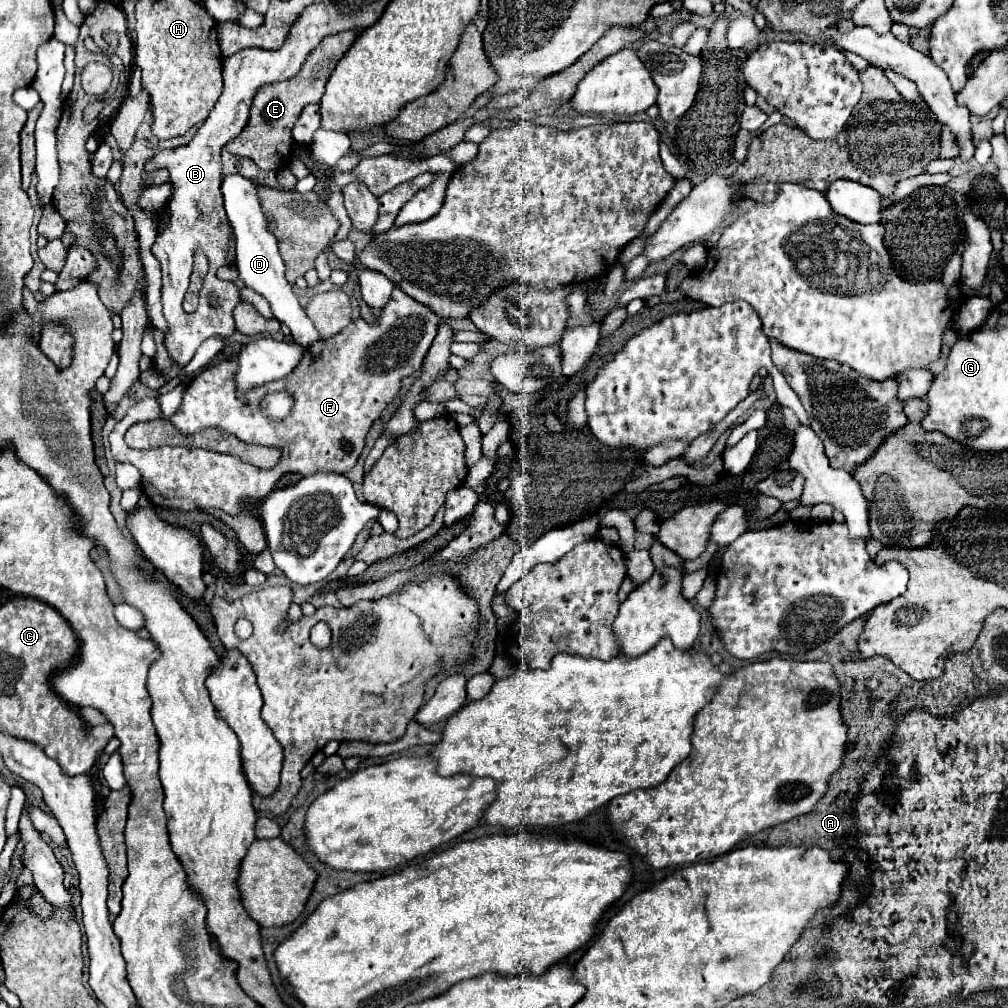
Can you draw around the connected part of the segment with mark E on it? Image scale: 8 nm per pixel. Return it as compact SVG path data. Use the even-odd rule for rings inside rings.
M343 31L339 35L329 35L321 41L321 45L311 51L307 63L289 81L283 83L269 83L267 87L259 89L259 95L255 95L255 101L251 105L249 123L247 127L239 133L237 139L229 141L225 147L229 153L237 157L247 157L257 163L259 169L265 171L277 171L283 167L283 163L289 159L291 151L291 127L301 115L301 109L309 103L319 103L323 93L325 93L325 83L335 69L337 61L343 57L343 53L349 49L349 45L355 41L357 33L355 31Z

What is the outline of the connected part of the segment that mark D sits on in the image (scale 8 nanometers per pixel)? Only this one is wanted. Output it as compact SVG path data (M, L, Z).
M237 173L235 175L223 175L221 177L221 193L223 193L223 201L225 201L227 219L229 219L231 227L235 229L235 235L237 235L237 263L235 263L235 267L239 271L239 279L245 283L245 287L257 291L261 297L267 299L273 315L291 329L295 343L299 343L303 347L311 347L311 343L319 341L321 337L315 331L313 323L307 319L307 315L305 315L303 307L299 305L291 285L285 279L285 263L281 259L277 241L269 233L267 221L261 213L259 199L257 199L257 185L251 183L249 179L237 175Z

